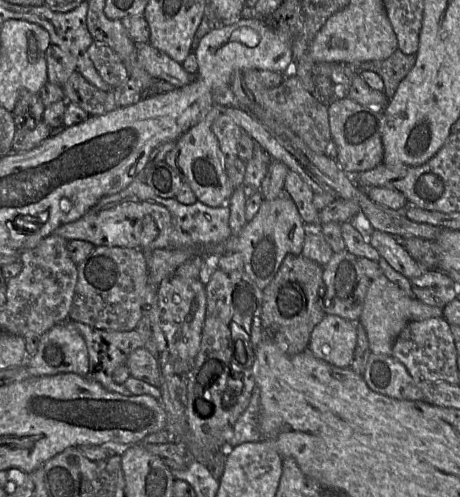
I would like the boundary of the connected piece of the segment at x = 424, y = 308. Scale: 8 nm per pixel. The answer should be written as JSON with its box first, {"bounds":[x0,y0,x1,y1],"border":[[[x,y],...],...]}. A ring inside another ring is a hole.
{"bounds":[358,274,443,355],"border":[[[382,274],[371,280],[358,321],[366,330],[371,353],[391,355],[396,338],[409,322],[441,316],[443,316],[443,308],[409,297],[397,284]]]}

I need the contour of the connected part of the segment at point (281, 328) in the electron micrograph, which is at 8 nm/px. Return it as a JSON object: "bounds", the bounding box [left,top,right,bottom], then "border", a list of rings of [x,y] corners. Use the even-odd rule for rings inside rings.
{"bounds":[261,254,326,354],"border":[[[288,254],[273,279],[263,289],[261,322],[263,336],[271,339],[286,354],[307,349],[313,328],[326,314],[318,289],[323,285],[324,266],[301,254]]]}

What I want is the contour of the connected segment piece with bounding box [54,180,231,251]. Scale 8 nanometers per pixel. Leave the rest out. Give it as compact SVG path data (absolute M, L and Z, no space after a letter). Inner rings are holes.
M135 180L123 190L101 198L79 219L59 226L54 234L71 240L84 240L91 242L94 246L119 246L128 248L140 248L143 251L155 249L175 249L179 247L199 244L217 244L231 236L229 226L230 208L228 202L219 207L210 207L197 200L195 203L186 205L180 203L177 198L162 198L146 184L144 180ZM145 215L151 216L157 226L158 236L151 241L151 238L141 236L142 218Z

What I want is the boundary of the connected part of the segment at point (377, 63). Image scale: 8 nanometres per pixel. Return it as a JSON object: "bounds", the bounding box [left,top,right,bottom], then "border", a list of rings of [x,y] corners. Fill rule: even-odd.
{"bounds":[353,48,417,99],"border":[[[397,48],[385,59],[365,61],[353,66],[356,71],[366,70],[379,74],[383,79],[384,93],[390,99],[416,63],[416,55],[417,53],[405,54]]]}

